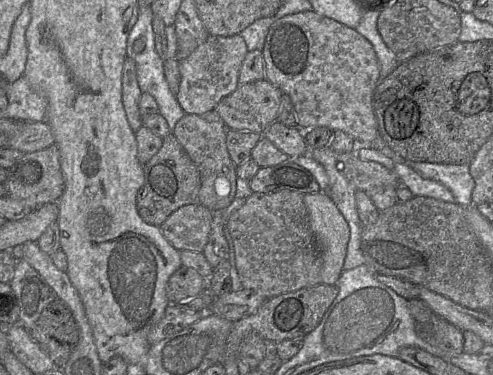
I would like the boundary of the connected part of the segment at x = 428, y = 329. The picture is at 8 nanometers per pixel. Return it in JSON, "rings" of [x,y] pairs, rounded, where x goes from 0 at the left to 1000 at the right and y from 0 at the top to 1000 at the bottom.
{"rings":[[[882,835],[864,856],[842,853],[840,880],[862,912],[899,936],[915,944],[941,939],[937,883]]]}

